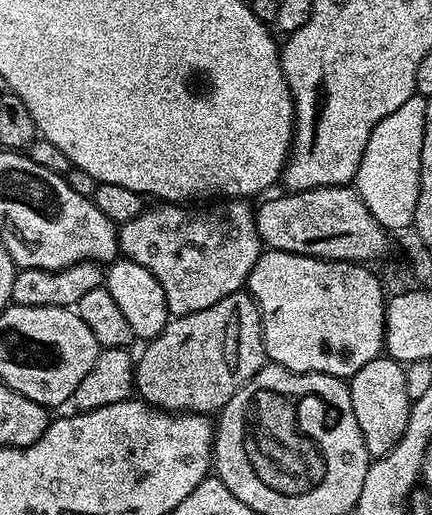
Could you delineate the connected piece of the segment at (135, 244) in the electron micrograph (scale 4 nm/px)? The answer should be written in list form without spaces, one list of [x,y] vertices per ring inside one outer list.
[[[224,198],[209,204],[212,205],[201,212],[191,212],[188,209],[191,207],[176,202],[156,206],[160,208],[148,206],[138,214],[138,218],[132,218],[118,228],[120,252],[127,259],[138,262],[138,266],[146,266],[146,270],[158,278],[158,286],[162,286],[162,294],[166,294],[166,306],[172,316],[206,310],[206,306],[214,306],[214,302],[222,302],[222,298],[241,291],[247,285],[250,270],[254,270],[254,262],[258,262],[262,251],[256,213],[247,199]]]

